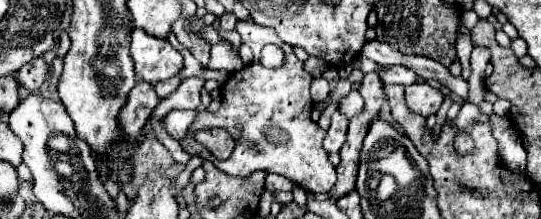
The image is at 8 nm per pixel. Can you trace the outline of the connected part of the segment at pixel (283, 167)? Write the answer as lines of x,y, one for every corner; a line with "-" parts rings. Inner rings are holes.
246,17
236,23
236,31
242,37
242,45
248,45
254,53
252,65
236,71
238,77
234,77
236,73
230,75
230,81
224,85
220,109
216,113
198,111
192,127
179,143
190,155
199,154
202,159
213,162
218,169
229,175
247,177
257,170
268,170
296,181
312,193
328,193
336,183
336,169
332,163
328,163
328,153
322,147
326,133
310,119
314,105
310,97
312,75
304,71
304,63
294,55
292,45
284,43
274,29
256,25
250,17
-
270,43
280,45
284,51
284,65
278,69
266,69
260,63
260,51
-
212,127
230,131
235,140
231,156
221,163
193,138
198,129

